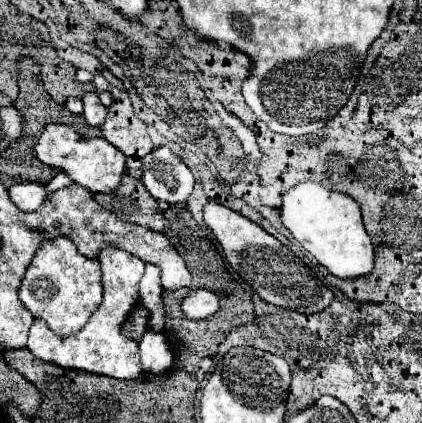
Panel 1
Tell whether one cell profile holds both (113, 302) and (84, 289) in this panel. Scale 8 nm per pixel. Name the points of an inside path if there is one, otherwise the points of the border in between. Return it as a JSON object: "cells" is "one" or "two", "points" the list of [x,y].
{"cells":"two","points":[[35,318],[44,320],[56,335],[63,338],[75,335],[85,328],[86,323],[88,323],[103,299],[101,265],[97,258]]}

